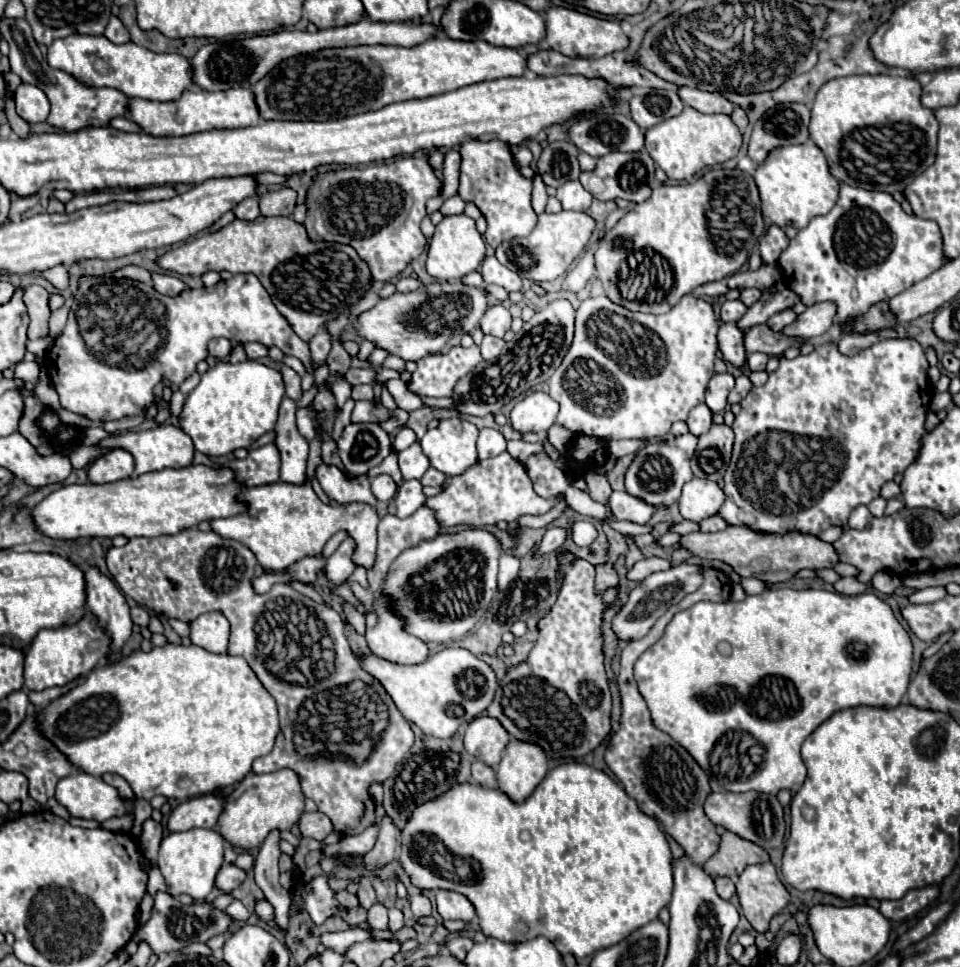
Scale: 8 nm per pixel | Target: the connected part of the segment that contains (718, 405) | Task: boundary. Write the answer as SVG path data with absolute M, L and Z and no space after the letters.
M714 374L708 382L706 390L706 406L712 412L722 412L728 404L728 394L734 388L734 376L732 374Z

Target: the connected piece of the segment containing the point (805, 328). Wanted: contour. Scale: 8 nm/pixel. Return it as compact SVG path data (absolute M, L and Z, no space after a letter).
M818 302L810 306L804 314L800 314L790 328L784 328L782 332L786 336L800 336L804 340L822 336L836 320L836 304L834 302Z

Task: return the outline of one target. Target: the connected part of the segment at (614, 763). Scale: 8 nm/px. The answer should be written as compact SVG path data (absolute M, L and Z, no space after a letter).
M708 568L704 570L704 584L696 592L686 596L680 604L670 606L668 612L662 618L658 618L658 622L652 626L652 630L644 638L636 642L628 642L628 646L622 650L622 662L620 662L620 674L618 674L618 686L622 696L620 730L610 738L606 754L604 754L608 768L614 772L614 776L624 786L624 790L638 802L640 810L652 816L660 824L660 828L682 846L686 856L696 866L702 866L718 850L718 842L720 842L720 832L716 824L704 814L704 802L712 794L712 788L708 784L708 776L696 764L696 760L682 746L678 746L678 742L670 734L654 728L650 720L650 710L638 692L632 666L638 660L638 656L644 650L648 650L664 634L664 628L668 626L668 622L672 620L676 612L686 610L700 600L726 602L730 600L730 592L732 592L732 580L724 572Z

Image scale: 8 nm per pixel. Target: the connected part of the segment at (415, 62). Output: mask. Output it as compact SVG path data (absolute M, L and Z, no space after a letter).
M436 36L416 48L402 46L352 46L328 48L284 60L254 88L258 110L264 120L336 120L394 102L430 98L468 84L522 76L528 56L514 48L492 46L482 40L466 42Z

